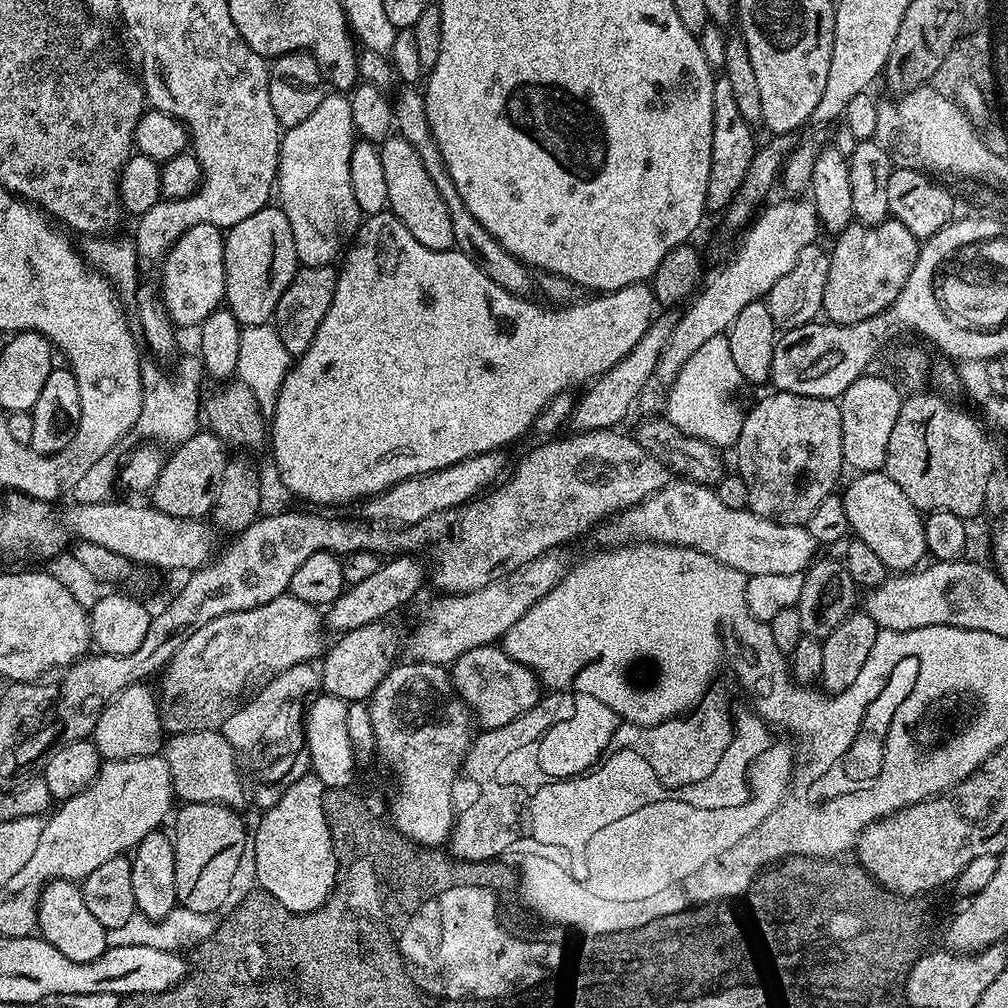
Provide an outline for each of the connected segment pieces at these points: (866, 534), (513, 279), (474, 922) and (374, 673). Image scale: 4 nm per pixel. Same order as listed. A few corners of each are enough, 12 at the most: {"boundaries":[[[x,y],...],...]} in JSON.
{"boundaries":[[[883,470],[852,477],[848,526],[893,573],[929,555],[925,517]],[[423,91],[392,100],[410,142],[450,210],[455,247],[502,290],[531,297],[533,269],[466,210],[446,170]],[[441,887],[404,932],[424,988],[504,996],[540,980],[497,893]],[[381,620],[343,633],[319,665],[321,691],[365,701],[402,634]]]}

